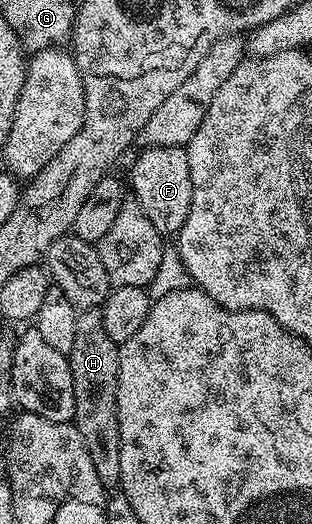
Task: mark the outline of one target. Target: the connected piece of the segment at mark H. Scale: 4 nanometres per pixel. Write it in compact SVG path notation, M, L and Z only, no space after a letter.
M82 308L75 318L75 346L67 353L71 366L71 386L75 386L75 414L72 423L77 425L91 454L91 463L95 465L95 474L106 489L113 490L120 485L119 470L119 418L117 417L117 387L119 386L118 344L111 342L107 330L103 327L103 314L100 308Z

